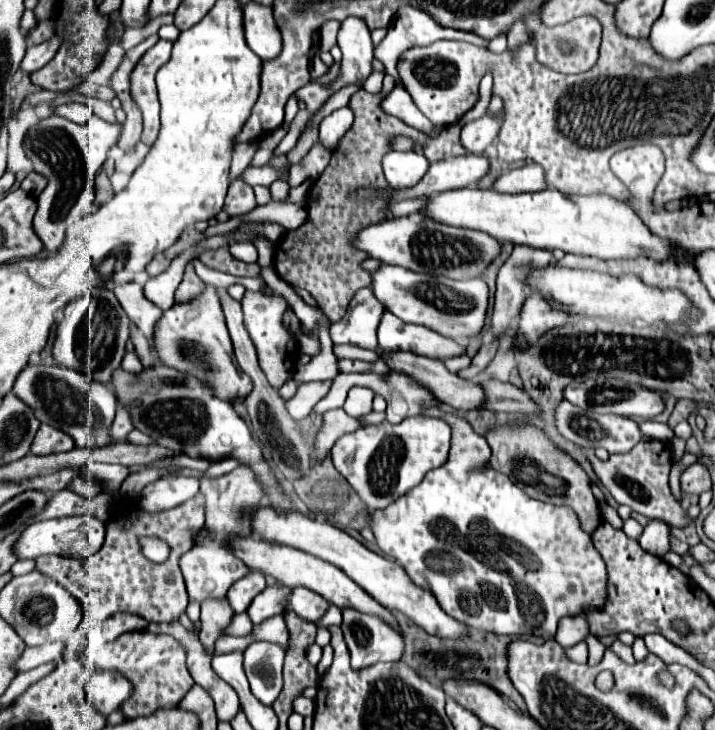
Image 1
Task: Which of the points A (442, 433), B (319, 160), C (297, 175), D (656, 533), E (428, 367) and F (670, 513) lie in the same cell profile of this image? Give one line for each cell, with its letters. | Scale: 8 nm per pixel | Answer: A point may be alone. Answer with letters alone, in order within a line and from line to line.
A
B C
D
E
F

